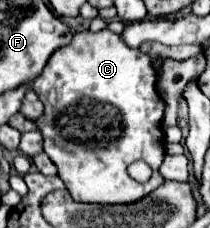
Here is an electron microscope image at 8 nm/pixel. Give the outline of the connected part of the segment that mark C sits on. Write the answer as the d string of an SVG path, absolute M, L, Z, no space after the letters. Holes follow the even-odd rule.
M110 30L80 32L68 46L52 54L52 60L48 60L46 68L34 80L32 88L44 104L44 114L40 120L36 120L38 130L44 136L44 152L58 168L58 176L76 202L134 204L134 200L142 200L148 196L148 192L154 192L160 184L164 184L158 168L166 154L162 132L162 116L166 104L156 92L156 72L150 66L150 58L146 54L128 48L120 36ZM136 160L144 160L152 168L152 176L144 184L134 182L126 172L128 164Z

